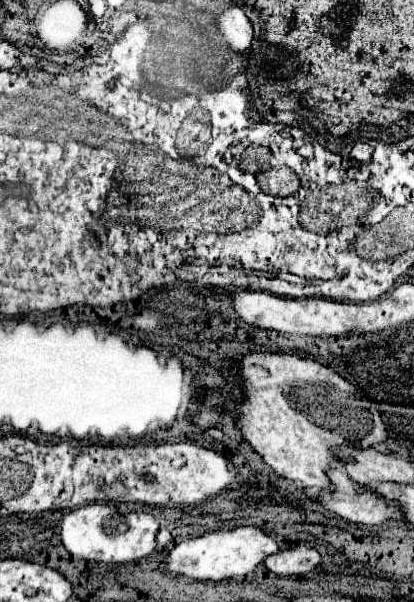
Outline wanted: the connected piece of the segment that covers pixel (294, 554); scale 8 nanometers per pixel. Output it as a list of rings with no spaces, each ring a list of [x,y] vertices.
[[[297,544],[293,548],[271,554],[265,560],[267,570],[279,576],[305,576],[319,564],[321,564],[321,554],[313,546],[305,544]]]

